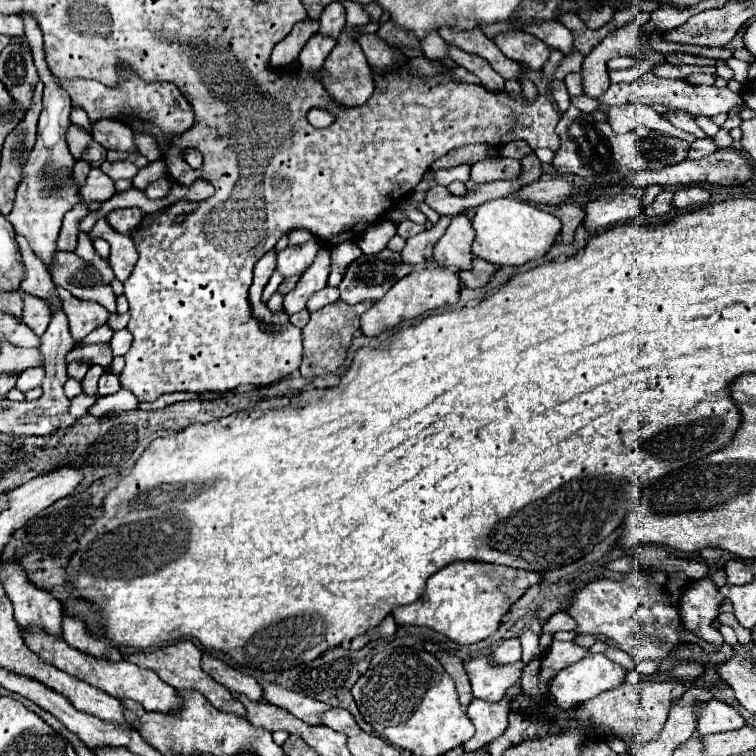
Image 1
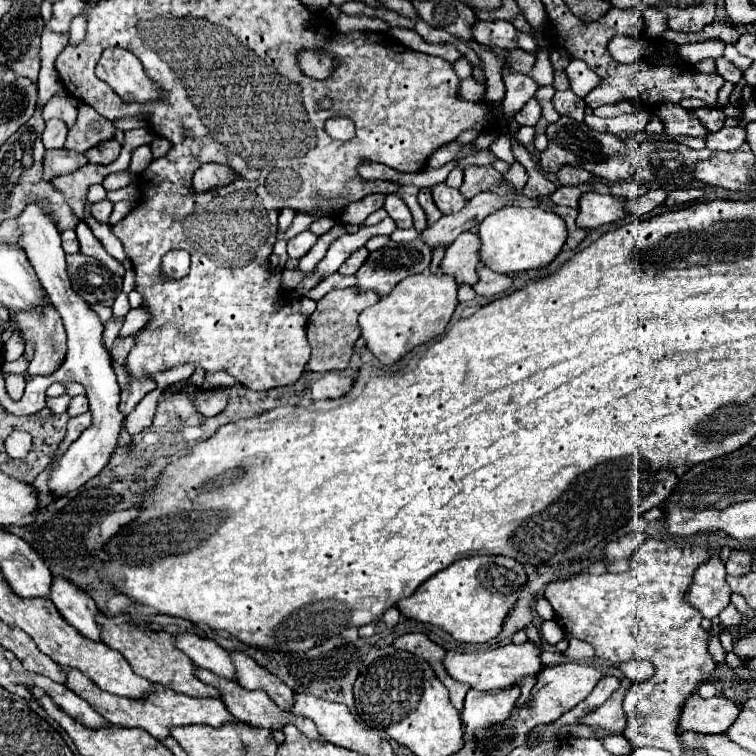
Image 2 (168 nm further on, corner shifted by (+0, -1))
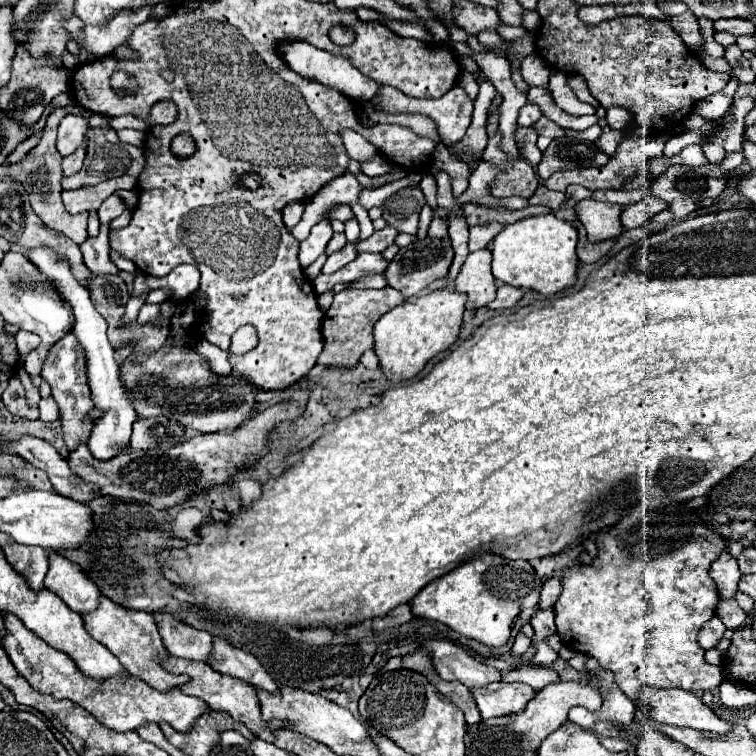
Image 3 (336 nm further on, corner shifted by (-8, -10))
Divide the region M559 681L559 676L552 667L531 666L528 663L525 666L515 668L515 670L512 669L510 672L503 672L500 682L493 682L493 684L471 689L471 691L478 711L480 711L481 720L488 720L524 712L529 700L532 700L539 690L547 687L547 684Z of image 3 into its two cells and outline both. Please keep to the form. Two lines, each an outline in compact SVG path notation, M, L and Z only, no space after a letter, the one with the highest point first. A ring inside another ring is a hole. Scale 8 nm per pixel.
M525 666L512 669L510 672L503 672L501 682L526 684L536 692L547 687L547 684L558 683L559 676L552 667Z
M501 681L471 691L480 711L481 720L524 712L529 700L532 700L537 693L534 688L526 684Z

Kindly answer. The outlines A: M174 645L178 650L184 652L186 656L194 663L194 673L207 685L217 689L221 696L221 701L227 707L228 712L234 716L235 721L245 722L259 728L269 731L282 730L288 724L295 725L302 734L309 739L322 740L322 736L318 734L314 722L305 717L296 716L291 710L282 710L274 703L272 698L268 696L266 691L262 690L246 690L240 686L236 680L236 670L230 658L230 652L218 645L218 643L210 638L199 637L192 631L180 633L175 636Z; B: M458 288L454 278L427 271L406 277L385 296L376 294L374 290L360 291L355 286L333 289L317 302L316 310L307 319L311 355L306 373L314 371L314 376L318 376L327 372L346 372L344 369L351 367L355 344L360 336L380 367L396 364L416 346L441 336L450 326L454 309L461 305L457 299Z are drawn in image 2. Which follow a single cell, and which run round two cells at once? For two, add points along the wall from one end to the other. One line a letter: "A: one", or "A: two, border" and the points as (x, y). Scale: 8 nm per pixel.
A: two, border (195, 666), (201, 666), (225, 678), (235, 680)
B: two, border (381, 297), (358, 316), (358, 326), (361, 335)

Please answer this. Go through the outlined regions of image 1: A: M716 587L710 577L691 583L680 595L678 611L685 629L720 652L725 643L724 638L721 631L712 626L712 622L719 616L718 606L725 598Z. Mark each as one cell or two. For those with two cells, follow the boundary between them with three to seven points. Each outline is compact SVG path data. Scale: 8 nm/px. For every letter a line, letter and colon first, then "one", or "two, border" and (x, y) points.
A: one

